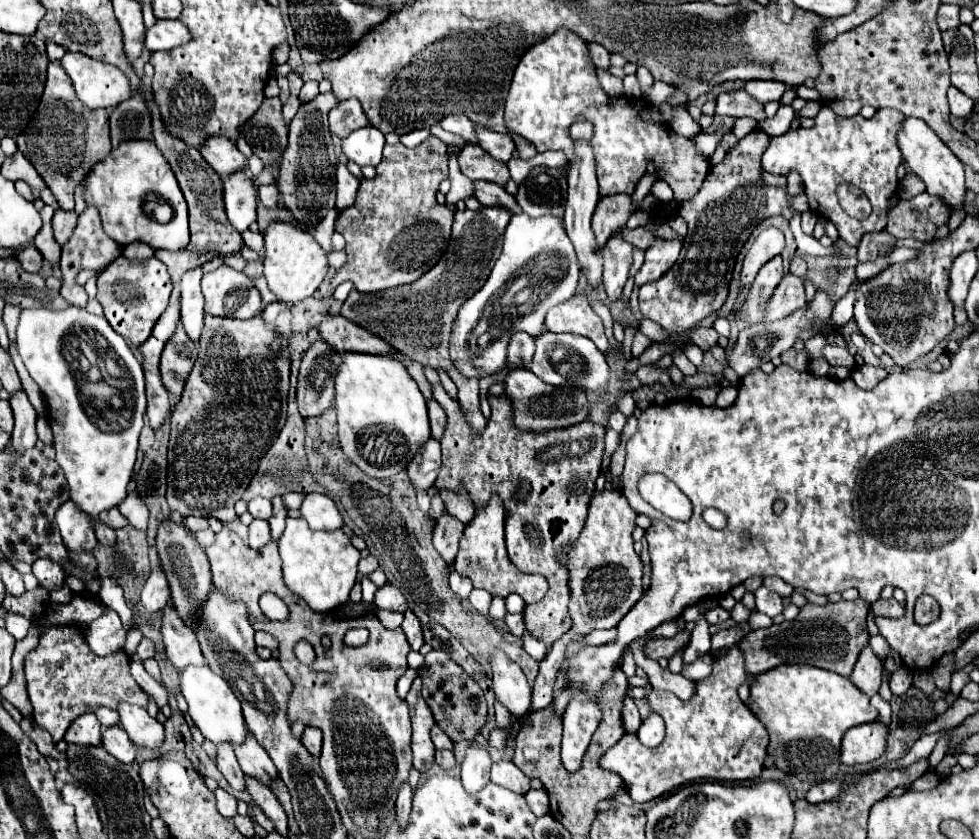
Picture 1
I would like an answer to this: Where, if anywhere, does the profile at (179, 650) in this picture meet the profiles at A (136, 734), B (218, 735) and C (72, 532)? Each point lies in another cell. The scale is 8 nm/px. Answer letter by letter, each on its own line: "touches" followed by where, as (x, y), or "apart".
A: apart
B: touches (191, 664)
C: apart

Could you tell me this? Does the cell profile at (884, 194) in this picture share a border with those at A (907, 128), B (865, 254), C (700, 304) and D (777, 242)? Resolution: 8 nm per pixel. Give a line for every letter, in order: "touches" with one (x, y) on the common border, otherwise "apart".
A: touches (896, 139)
B: touches (869, 232)
C: touches (763, 152)
D: apart

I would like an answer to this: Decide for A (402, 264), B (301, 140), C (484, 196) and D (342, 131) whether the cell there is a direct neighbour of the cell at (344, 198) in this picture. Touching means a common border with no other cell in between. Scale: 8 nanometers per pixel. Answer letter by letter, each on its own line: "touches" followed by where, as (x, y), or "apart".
A: touches (355, 199)
B: touches (335, 185)
C: apart
D: apart

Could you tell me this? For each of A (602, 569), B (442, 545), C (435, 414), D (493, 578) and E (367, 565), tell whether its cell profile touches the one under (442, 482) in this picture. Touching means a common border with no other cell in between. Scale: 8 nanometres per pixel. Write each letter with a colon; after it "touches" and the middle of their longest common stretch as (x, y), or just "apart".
A: touches (568, 574)
B: apart
C: touches (445, 420)
D: touches (507, 552)
E: apart

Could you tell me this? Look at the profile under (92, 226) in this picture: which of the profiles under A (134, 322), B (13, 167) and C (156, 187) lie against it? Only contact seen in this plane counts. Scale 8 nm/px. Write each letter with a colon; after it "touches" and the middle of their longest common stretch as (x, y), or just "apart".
A: touches (110, 263)
B: apart
C: touches (102, 225)

